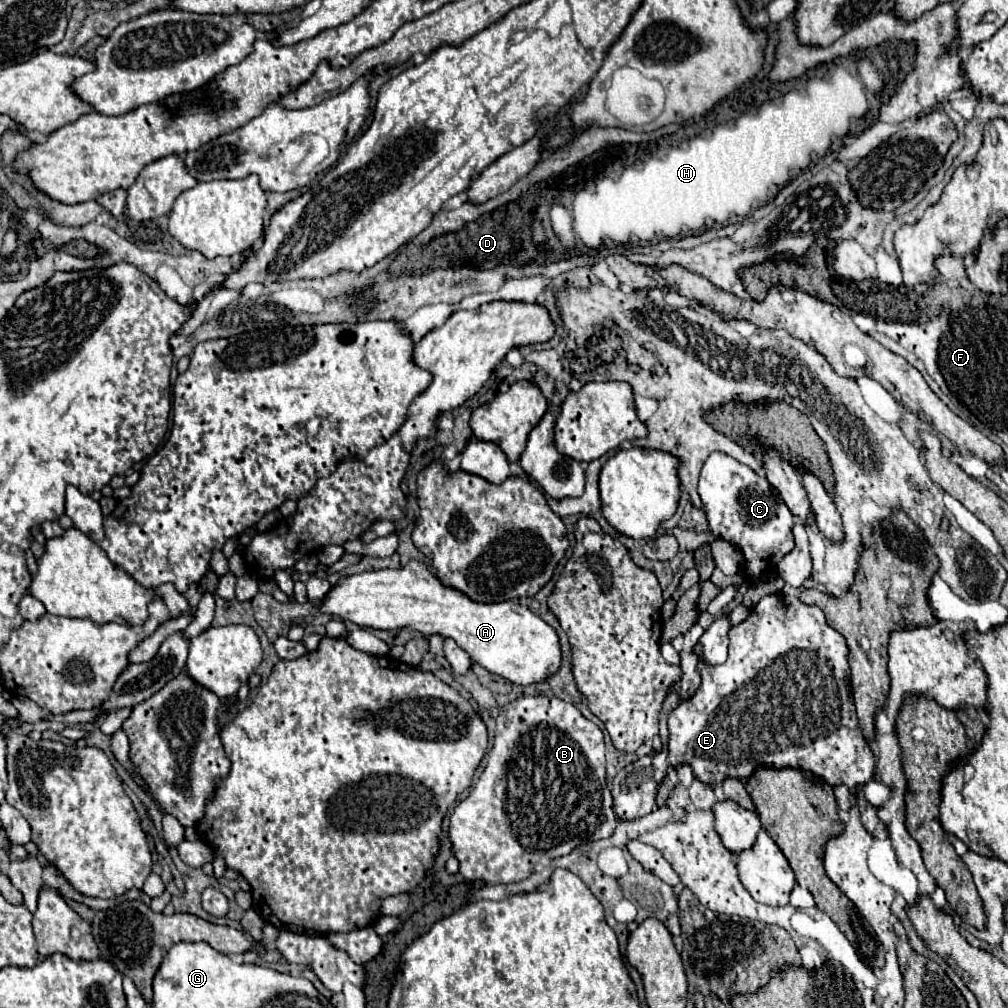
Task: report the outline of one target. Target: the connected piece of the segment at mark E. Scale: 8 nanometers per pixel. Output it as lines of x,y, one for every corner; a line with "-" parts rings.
766,595
752,607
744,623
730,629
728,639
728,659
716,667
698,663
702,675
700,689
668,715
668,751
646,755
636,767
626,765
626,769
616,773
610,791
620,821
634,821
648,815
654,809
656,789
666,775
666,767
678,767
684,761
690,763
696,777
712,783
720,783
724,777
746,779
756,765
808,769
828,785
844,783
852,791
874,777
874,753
862,733
852,701
848,645
846,639
826,623
818,607
806,605
790,595

